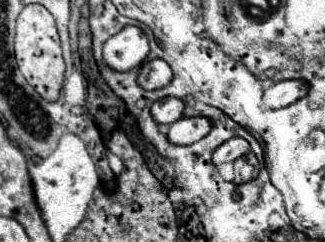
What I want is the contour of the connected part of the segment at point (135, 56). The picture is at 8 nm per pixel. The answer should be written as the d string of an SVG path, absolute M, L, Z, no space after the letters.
M124 27L104 43L104 61L116 71L128 71L142 65L150 45L140 27Z

